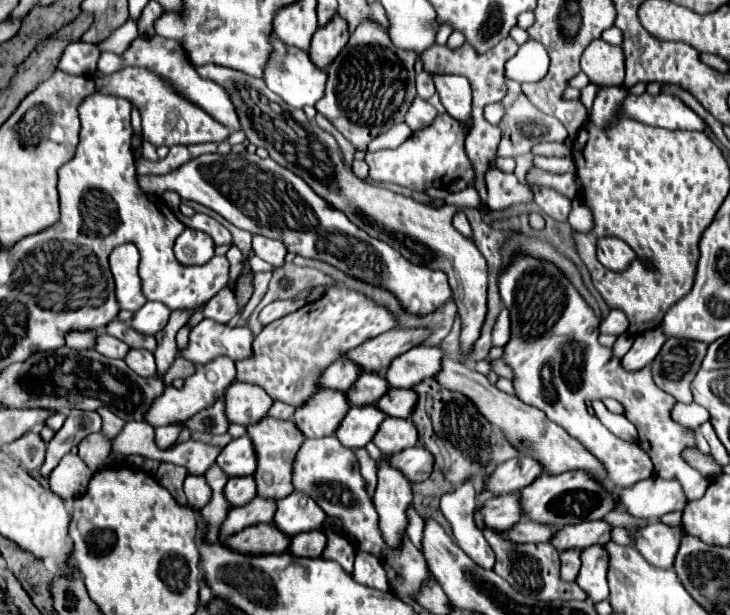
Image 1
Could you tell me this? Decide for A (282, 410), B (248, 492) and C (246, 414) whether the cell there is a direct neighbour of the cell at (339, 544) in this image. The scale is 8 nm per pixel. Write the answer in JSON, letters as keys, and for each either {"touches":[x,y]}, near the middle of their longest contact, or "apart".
{"A":"apart","B":"apart","C":"apart"}

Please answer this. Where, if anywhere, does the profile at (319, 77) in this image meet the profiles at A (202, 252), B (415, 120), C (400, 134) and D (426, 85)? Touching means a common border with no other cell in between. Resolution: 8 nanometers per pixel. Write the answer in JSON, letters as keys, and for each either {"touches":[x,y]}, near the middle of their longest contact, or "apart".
{"A":"apart","B":"apart","C":"apart","D":"apart"}

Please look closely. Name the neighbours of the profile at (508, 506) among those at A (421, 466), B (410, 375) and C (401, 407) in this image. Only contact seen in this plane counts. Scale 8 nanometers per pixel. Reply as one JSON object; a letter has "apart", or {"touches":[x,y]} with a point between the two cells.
{"A":"apart","B":"apart","C":"apart"}

